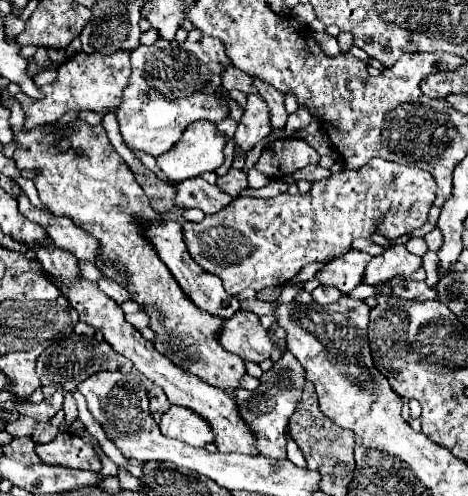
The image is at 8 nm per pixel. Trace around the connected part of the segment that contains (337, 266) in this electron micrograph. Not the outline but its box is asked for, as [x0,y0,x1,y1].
[315,249,371,295]

